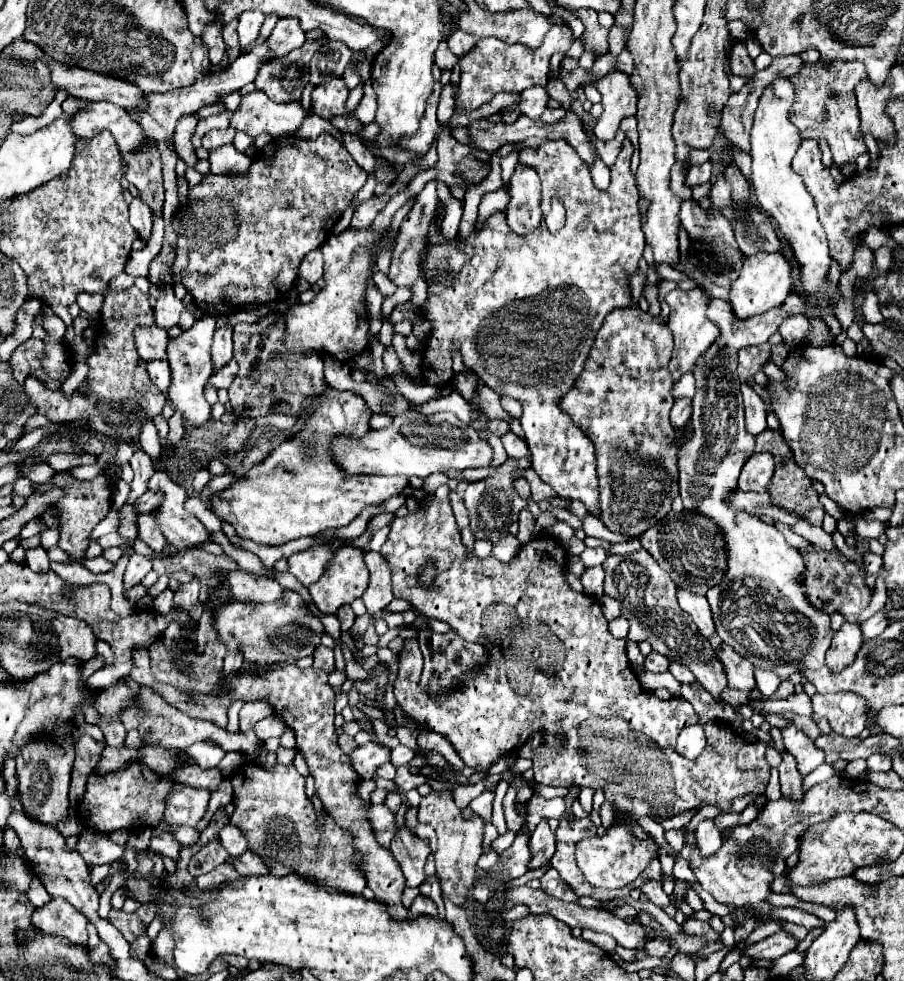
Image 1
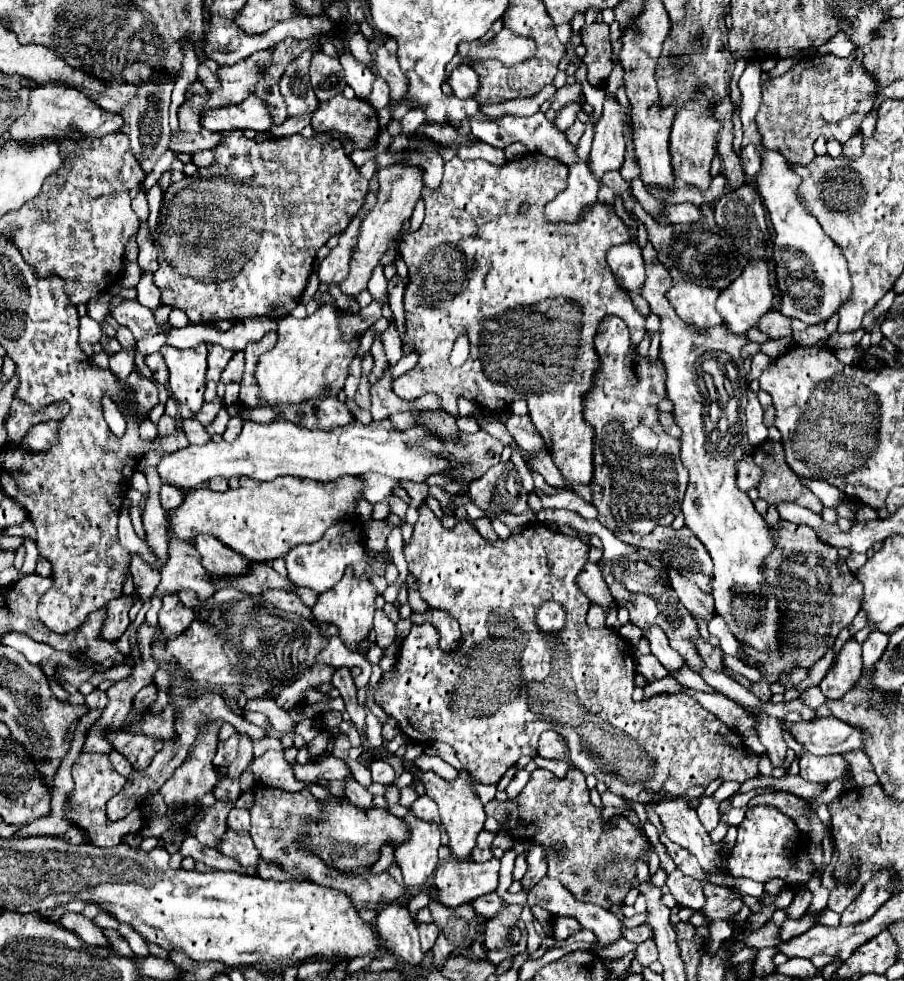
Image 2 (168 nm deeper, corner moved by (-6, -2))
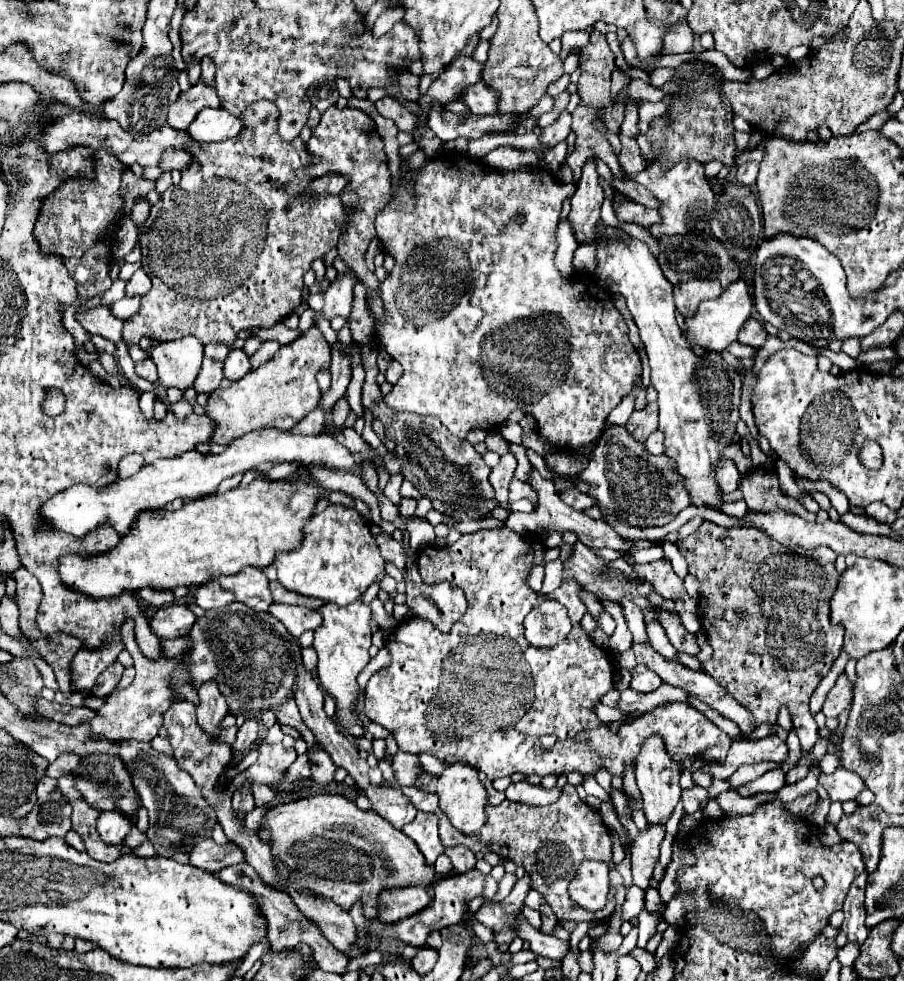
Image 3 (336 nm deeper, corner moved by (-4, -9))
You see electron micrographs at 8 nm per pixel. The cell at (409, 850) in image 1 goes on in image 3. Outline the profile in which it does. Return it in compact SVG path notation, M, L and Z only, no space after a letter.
M419 812L413 822L403 826L403 832L413 838L429 866L433 866L437 856L445 850L437 834L437 816L433 812Z

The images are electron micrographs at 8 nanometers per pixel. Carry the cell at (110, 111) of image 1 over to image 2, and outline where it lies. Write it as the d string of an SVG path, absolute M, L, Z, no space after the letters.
M47 83L47 85L37 85L31 89L29 95L29 107L27 111L17 117L9 133L13 139L57 139L63 141L65 137L73 137L73 131L83 133L87 137L103 137L111 131L119 131L123 127L123 119L117 113L109 113L95 105L87 95L83 95L77 89L63 87L59 83Z

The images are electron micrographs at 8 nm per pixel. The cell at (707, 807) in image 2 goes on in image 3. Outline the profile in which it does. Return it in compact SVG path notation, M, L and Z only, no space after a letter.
M693 786L691 790L685 790L681 796L681 802L683 802L683 808L687 814L695 814L697 810L705 810L709 800L711 798L709 798L707 790L701 786Z

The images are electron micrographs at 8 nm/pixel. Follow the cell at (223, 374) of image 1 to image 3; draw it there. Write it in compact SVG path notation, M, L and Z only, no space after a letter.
M231 350L225 358L225 366L223 366L223 376L229 380L241 380L247 372L251 370L249 366L249 356L243 350Z

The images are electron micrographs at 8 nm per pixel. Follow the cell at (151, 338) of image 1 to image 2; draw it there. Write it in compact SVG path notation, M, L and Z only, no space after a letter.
M121 301L119 305L111 307L111 317L121 327L127 327L137 341L141 337L157 335L159 333L159 327L157 327L157 323L153 319L151 309L139 305L137 301Z

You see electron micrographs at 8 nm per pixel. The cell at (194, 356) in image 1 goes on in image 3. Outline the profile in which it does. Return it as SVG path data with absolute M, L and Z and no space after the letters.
M195 336L159 342L151 350L151 360L157 364L159 382L165 388L185 392L193 386L203 360L203 344Z

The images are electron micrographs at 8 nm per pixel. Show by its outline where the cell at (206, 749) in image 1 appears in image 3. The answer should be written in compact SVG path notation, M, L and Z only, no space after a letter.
M247 718L247 722L239 728L235 742L231 744L233 754L239 754L239 752L249 750L249 748L257 742L257 730L259 730L257 720L255 720L255 718Z

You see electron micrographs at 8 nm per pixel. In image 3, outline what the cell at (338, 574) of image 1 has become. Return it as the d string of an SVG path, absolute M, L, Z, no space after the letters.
M357 600L349 606L337 606L333 602L323 604L317 608L317 612L323 616L321 626L315 630L313 648L319 654L319 666L317 666L317 678L319 684L337 700L337 718L341 726L345 726L353 736L363 736L365 728L357 714L357 698L359 698L359 686L357 686L357 674L365 668L369 662L369 646L371 646L371 606Z

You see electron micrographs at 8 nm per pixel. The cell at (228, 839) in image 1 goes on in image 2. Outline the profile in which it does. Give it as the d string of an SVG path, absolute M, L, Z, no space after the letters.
M233 807L227 825L229 829L249 829L249 811L241 807Z

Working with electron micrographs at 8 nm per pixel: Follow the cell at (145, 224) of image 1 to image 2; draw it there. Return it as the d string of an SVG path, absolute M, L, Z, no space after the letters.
M143 223L137 235L137 243L139 243L139 259L137 265L141 267L141 271L157 271L157 249L153 245L153 237L149 233L149 225Z

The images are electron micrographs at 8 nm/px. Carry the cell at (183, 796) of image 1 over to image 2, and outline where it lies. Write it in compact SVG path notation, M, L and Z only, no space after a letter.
M209 721L201 733L197 735L195 743L191 745L191 755L185 759L185 763L181 767L175 769L173 777L161 787L161 795L165 799L165 803L173 809L173 807L181 807L185 803L193 803L197 799L201 799L205 793L209 793L213 789L213 785L217 783L217 773L215 773L215 767L213 767L213 757L215 757L215 749L217 749L217 743L219 743L219 729L221 729L223 721Z

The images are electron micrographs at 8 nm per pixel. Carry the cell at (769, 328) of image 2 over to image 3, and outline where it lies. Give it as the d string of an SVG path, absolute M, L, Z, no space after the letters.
M749 318L749 322L741 328L739 334L739 342L741 344L749 344L753 348L761 348L767 340L767 330L765 330L765 322L757 320L757 318Z

